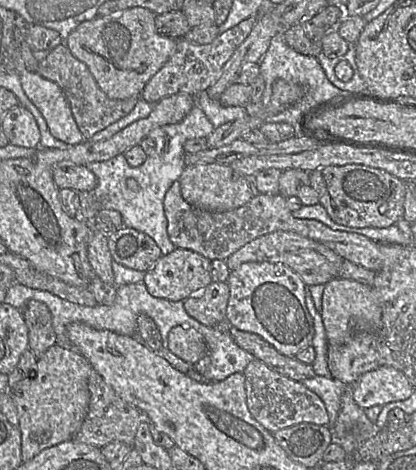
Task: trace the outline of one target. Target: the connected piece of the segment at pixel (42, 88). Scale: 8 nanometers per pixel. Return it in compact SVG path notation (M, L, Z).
M23 71L19 73L19 76L22 89L41 112L52 136L68 145L83 142L83 135L73 117L69 102L59 85L51 80L43 78L38 72Z

